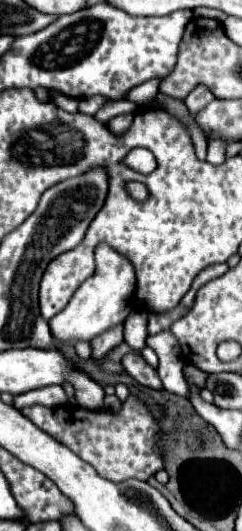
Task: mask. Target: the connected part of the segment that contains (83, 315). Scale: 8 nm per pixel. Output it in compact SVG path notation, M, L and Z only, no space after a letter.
M107 244L99 246L95 250L95 274L87 278L85 284L79 286L79 290L73 294L71 302L61 310L57 316L49 320L49 328L53 338L59 342L91 342L101 332L123 324L123 320L133 310L133 286L135 286L135 274L129 260L125 260L121 254L117 254Z

